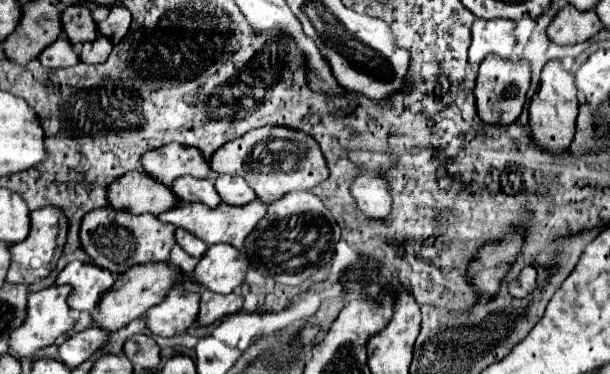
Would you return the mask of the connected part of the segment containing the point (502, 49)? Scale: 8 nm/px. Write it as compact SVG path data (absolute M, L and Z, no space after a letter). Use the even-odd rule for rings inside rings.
M477 18L471 30L473 40L469 46L469 62L481 64L487 54L499 54L505 60L513 60L513 48L517 44L515 26L517 22L505 18Z

